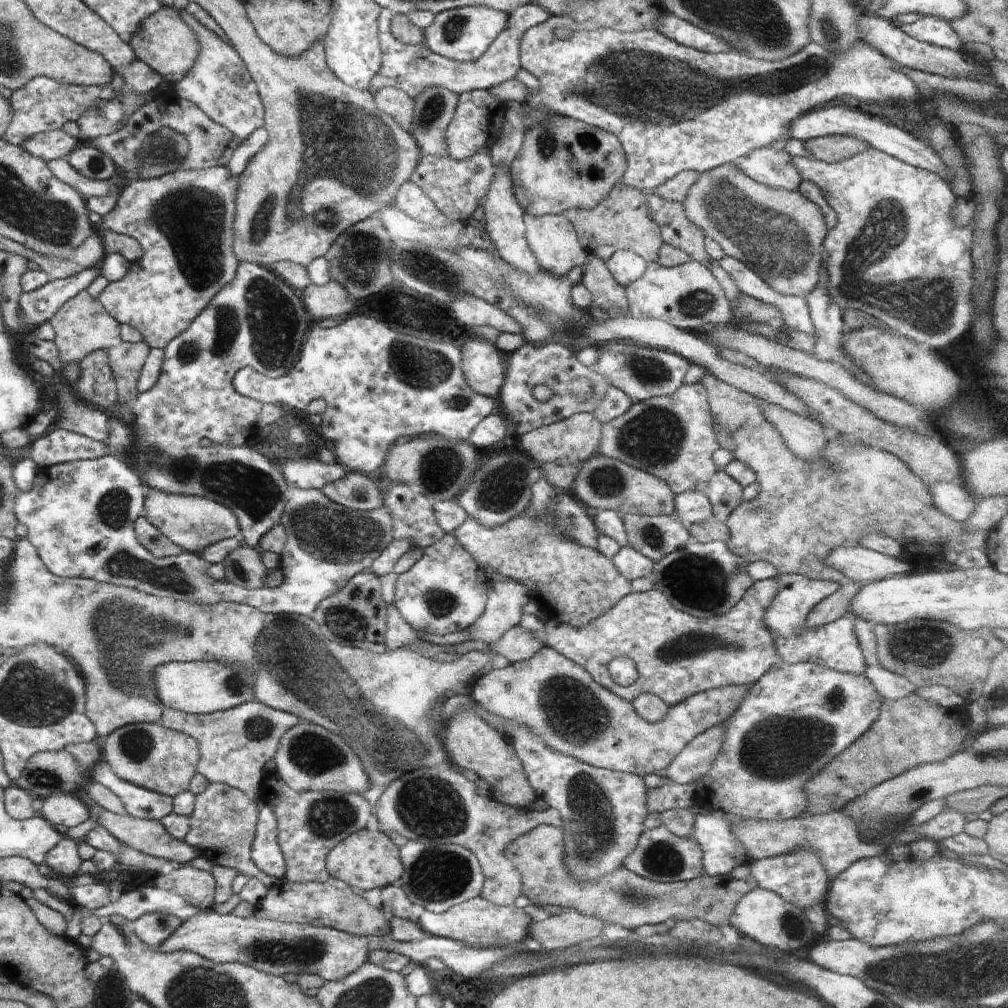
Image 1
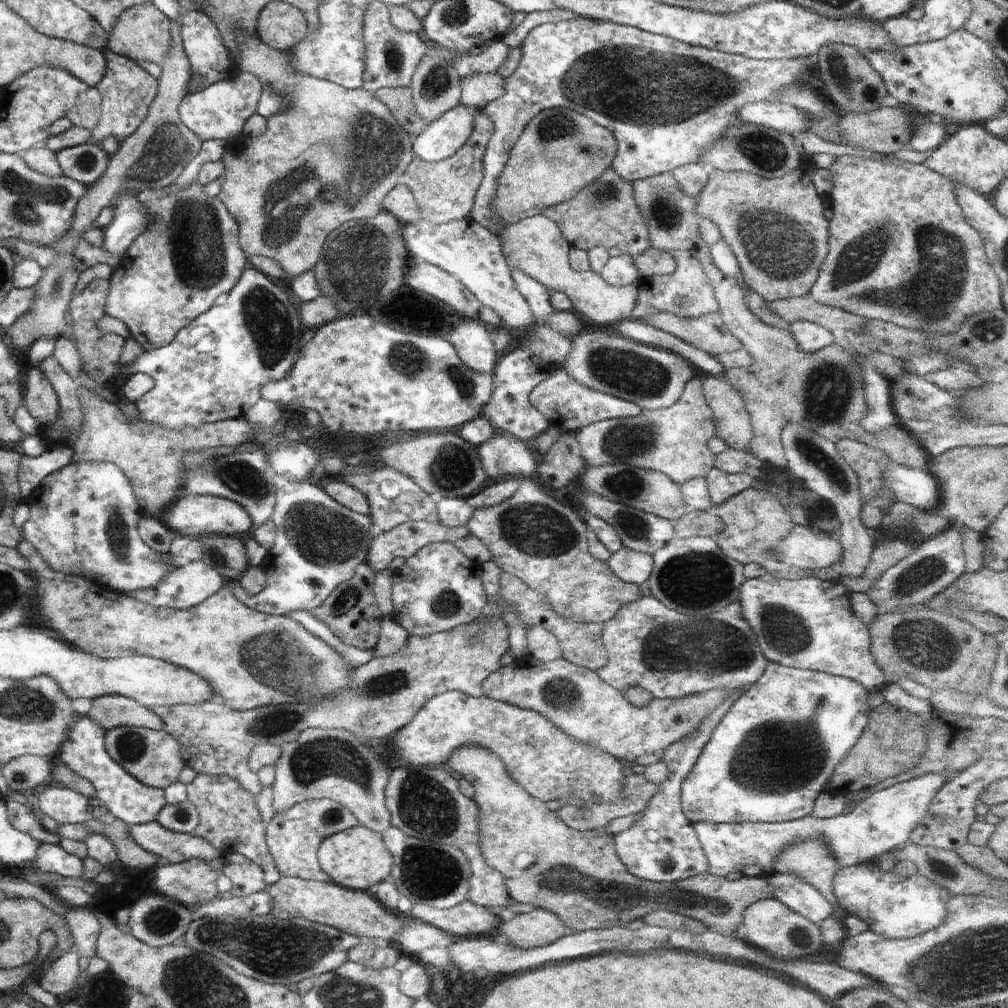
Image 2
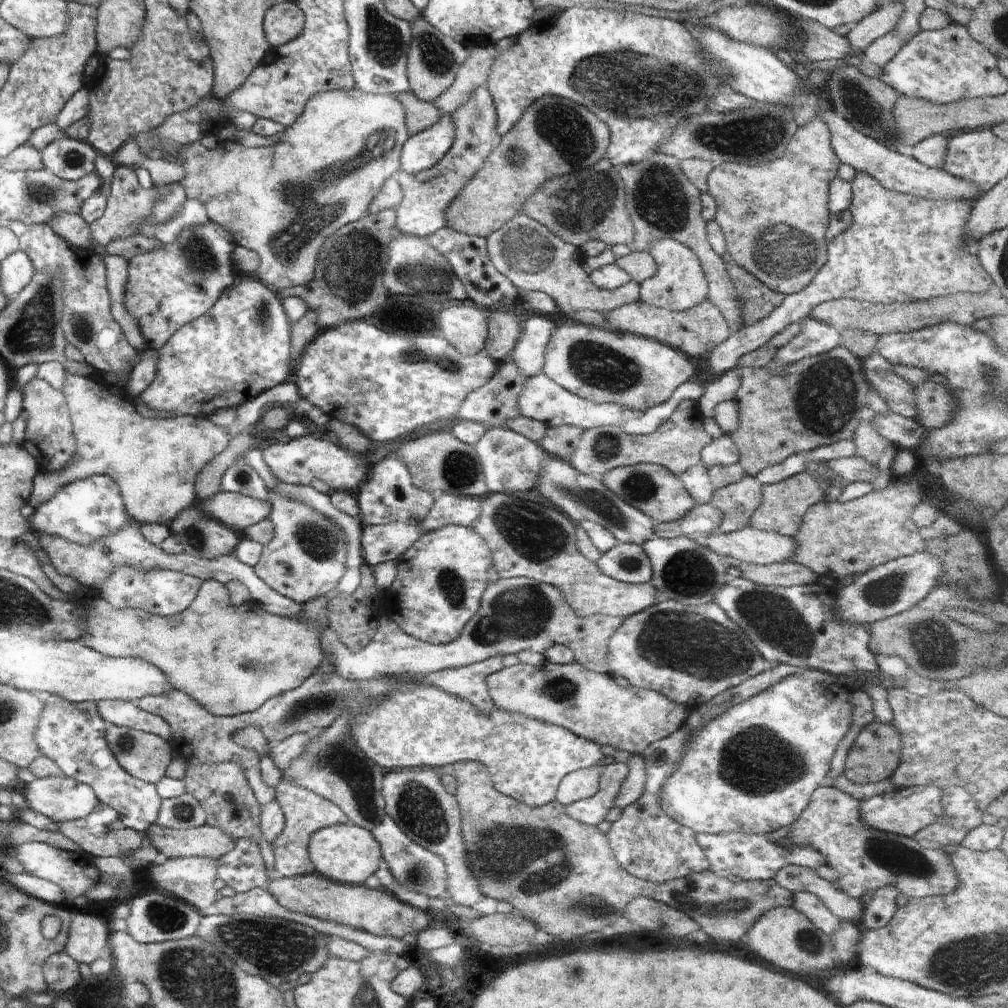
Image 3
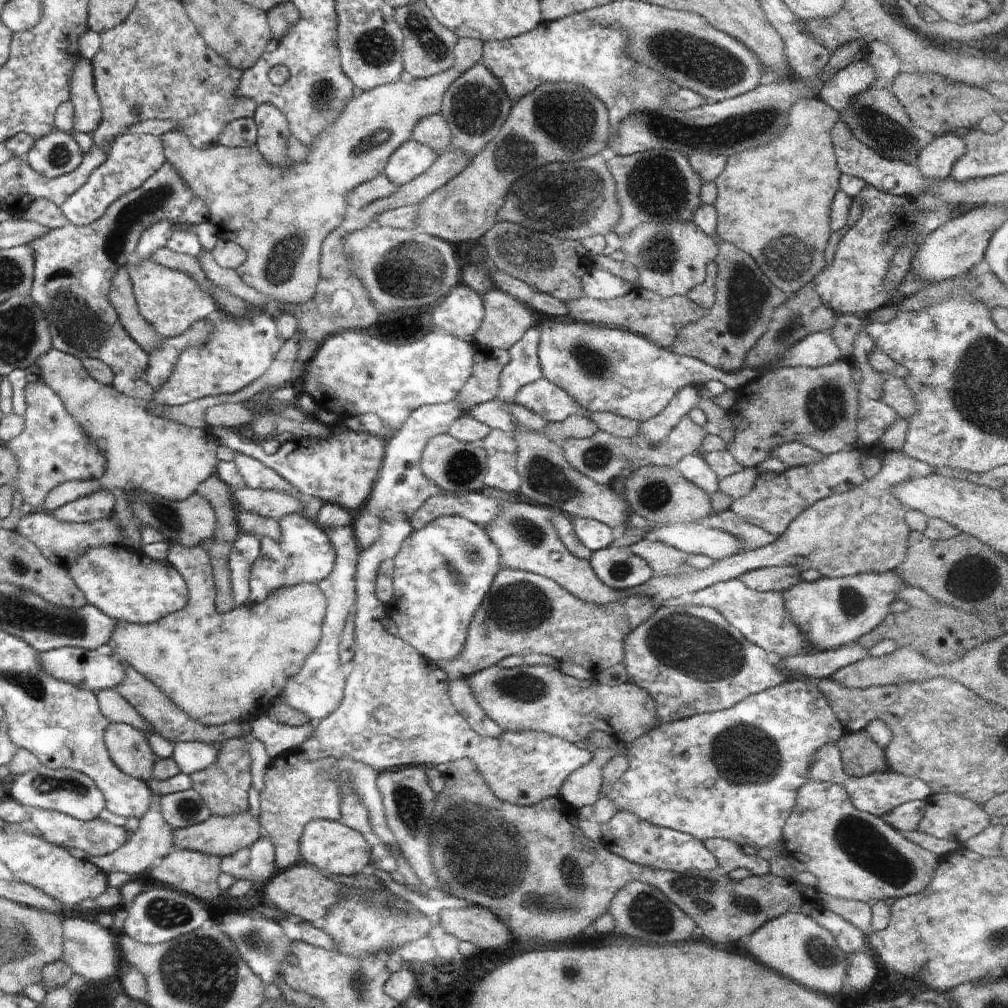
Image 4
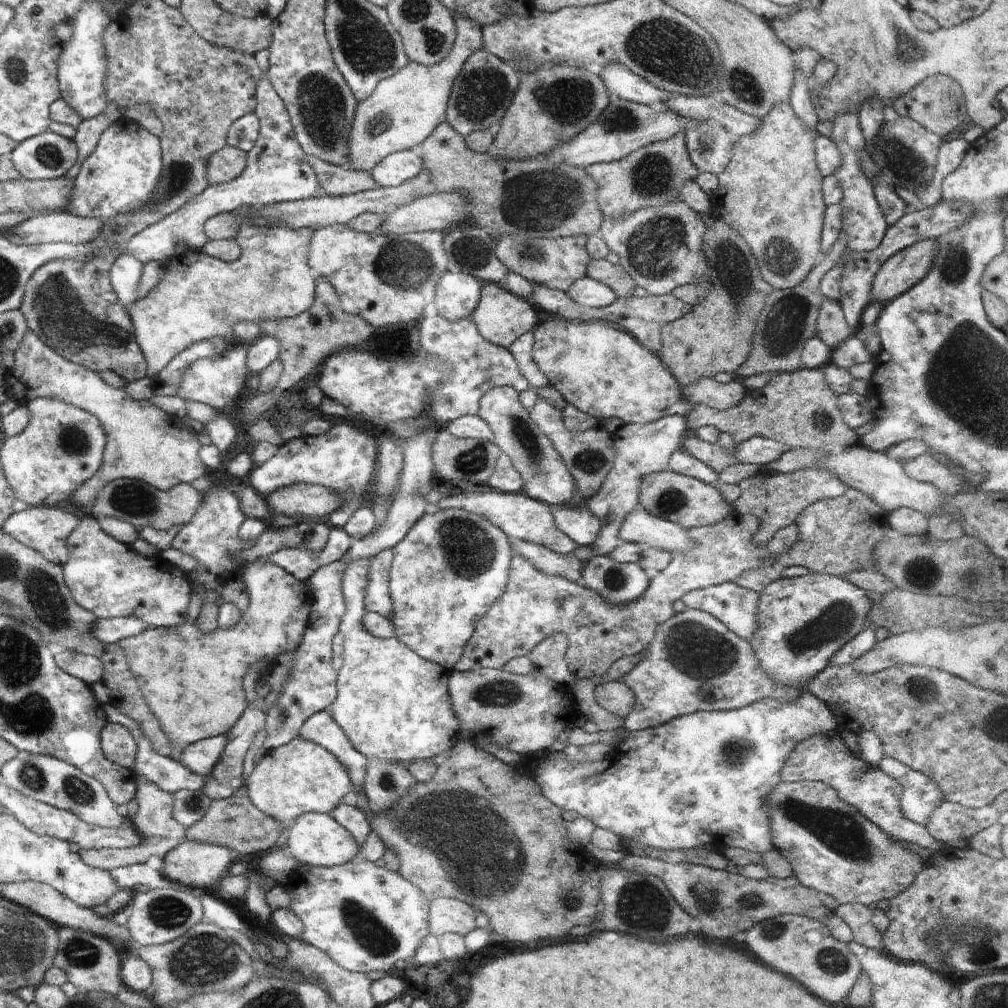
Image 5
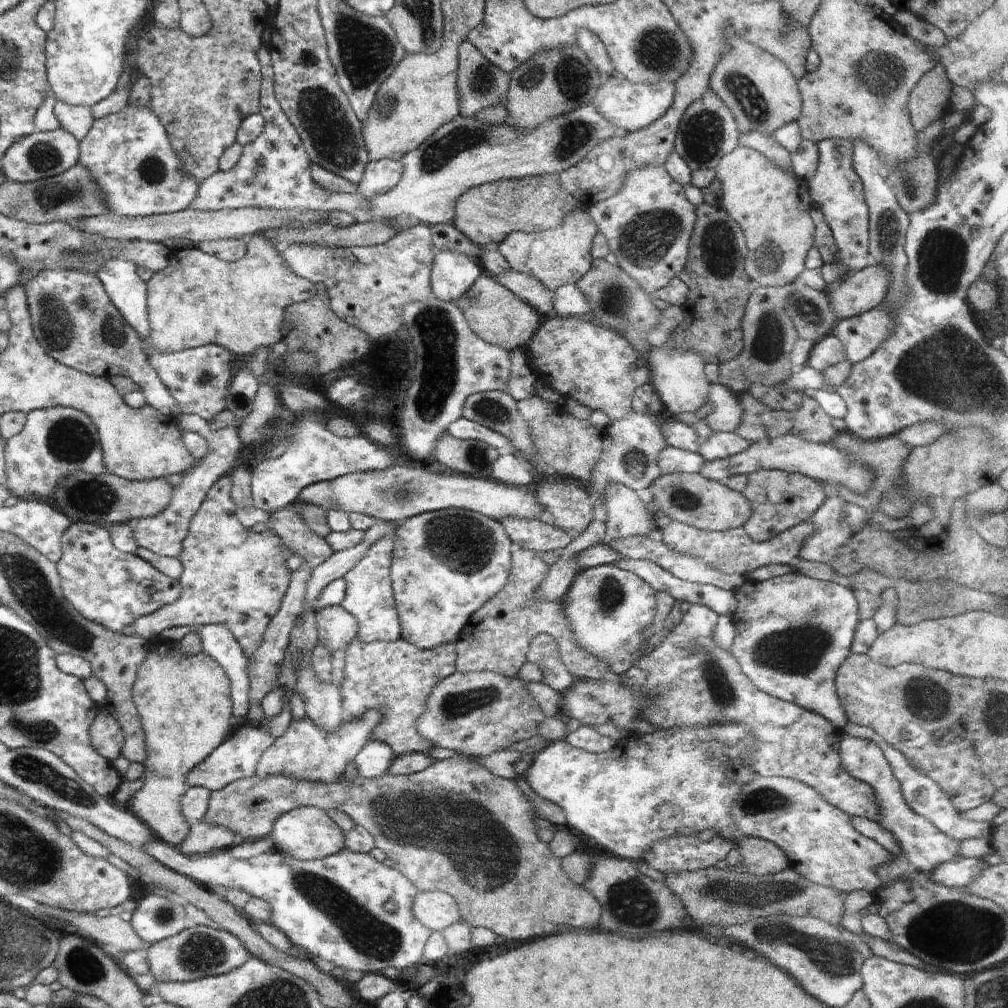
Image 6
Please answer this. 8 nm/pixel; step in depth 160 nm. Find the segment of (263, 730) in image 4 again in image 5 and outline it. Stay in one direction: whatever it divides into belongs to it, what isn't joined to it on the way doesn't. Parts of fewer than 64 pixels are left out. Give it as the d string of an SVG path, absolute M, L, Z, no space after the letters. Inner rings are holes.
M330 710L308 717L300 729L299 736L331 752L349 774L354 790L364 790L366 769L370 760L352 746L346 733L332 718Z

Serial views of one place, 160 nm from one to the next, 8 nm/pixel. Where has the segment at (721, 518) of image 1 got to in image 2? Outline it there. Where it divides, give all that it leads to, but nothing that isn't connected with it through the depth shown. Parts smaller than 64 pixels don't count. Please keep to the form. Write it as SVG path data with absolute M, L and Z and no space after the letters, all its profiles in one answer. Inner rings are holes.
M716 466L708 472L704 479L711 503L714 506L725 503L734 495L738 495L739 492L752 489L756 480L749 474L727 473L716 468Z

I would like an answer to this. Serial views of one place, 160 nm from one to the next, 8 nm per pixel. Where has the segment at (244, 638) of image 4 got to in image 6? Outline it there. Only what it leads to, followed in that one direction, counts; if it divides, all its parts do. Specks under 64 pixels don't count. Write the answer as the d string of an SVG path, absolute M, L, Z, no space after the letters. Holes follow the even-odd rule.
M156 636L148 646L146 659L140 663L136 679L133 700L140 712L141 722L147 742L147 759L142 763L151 770L145 779L144 786L133 794L129 809L148 826L157 838L178 847L187 837L190 822L182 814L181 798L188 788L185 776L199 762L202 762L217 746L228 738L231 728L232 701L230 679L220 664L216 664L209 654L199 652L185 655L178 642Z

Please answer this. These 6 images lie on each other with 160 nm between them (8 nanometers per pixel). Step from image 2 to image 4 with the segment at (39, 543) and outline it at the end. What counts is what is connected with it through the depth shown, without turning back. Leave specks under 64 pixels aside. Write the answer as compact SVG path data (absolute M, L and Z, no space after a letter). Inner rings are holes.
M98 489L75 501L67 502L50 514L63 523L89 523L107 519L115 510L115 496L106 489Z

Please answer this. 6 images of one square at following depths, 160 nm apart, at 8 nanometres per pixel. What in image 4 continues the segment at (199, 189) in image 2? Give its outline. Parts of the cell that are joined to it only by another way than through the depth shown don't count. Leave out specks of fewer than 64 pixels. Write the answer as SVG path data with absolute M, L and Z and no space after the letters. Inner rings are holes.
M150 259L139 263L127 263L125 273L131 280L134 298L144 317L161 339L177 337L187 331L192 323L204 321L215 314L219 305L202 290L198 282L187 273L171 269Z

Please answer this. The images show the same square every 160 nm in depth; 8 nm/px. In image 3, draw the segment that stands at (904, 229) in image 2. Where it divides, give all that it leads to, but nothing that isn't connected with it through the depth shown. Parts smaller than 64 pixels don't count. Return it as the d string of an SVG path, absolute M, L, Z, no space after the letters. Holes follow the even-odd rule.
M856 171L854 178L850 182L851 184L851 199L847 209L851 212L852 220L850 226L843 230L840 234L837 234L829 243L827 243L827 261L824 266L818 271L818 274L812 279L812 282L806 287L800 290L800 292L794 293L793 295L785 295L784 300L780 306L777 306L772 312L762 320L756 321L755 323L746 324L744 327L740 327L740 330L731 333L731 335L718 346L715 346L708 356L708 364L710 364L710 370L705 375L700 375L697 378L702 379L702 382L710 382L714 378L720 377L726 371L737 368L738 359L746 353L755 351L760 348L764 343L767 343L775 334L778 334L782 329L785 329L789 324L798 323L805 317L809 317L810 311L816 308L819 304L835 301L838 299L854 299L859 301L868 301L870 303L880 303L882 305L891 305L894 303L914 303L929 301L932 299L938 299L940 297L947 297L956 293L972 293L980 294L995 289L992 277L984 270L981 265L980 259L977 255L979 249L978 243L969 243L967 241L967 222L971 217L973 211L973 201L966 199L945 199L930 200L920 198L917 196L907 195L896 191L888 190L884 188L880 182L878 182L873 176L870 176L867 172Z

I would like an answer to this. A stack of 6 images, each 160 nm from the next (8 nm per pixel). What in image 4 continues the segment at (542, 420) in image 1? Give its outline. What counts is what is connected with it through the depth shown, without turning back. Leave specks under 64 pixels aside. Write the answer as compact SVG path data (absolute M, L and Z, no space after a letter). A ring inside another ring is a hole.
M456 399L449 400L447 403L424 405L412 412L412 416L407 418L390 438L386 439L385 455L379 476L373 486L372 496L366 502L364 509L376 516L381 513L393 513L400 519L409 521L430 496L440 494L440 488L436 488L436 483L422 474L421 454L426 443L433 436L448 433L450 425L464 415L464 412L460 401Z

